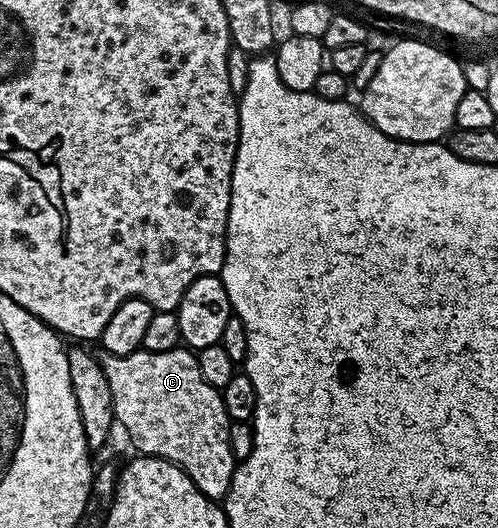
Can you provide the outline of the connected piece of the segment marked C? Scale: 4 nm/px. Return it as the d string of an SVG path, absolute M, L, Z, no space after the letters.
M180 347L160 353L140 351L124 357L108 353L102 363L109 391L113 391L115 420L131 436L138 452L172 461L187 472L206 497L226 497L237 468L229 443L229 418L222 392L205 383L198 356Z

